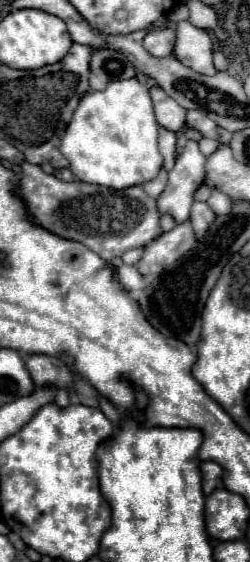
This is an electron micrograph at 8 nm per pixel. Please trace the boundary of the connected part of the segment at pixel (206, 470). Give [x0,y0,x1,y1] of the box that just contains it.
[201,462,221,496]

